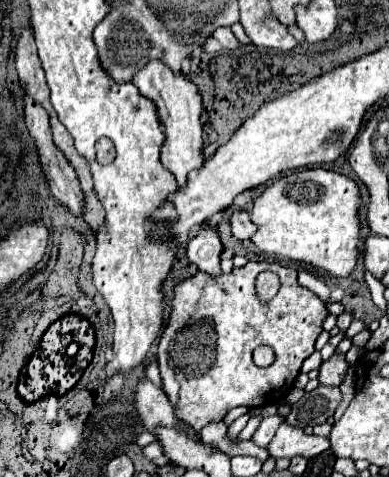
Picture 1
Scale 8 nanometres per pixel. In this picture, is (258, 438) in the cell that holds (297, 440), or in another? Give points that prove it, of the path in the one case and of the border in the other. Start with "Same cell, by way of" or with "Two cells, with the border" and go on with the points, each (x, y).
Two cells, with the border (267, 448), (267, 445), (269, 445), (269, 443), (273, 440), (273, 437), (275, 437), (275, 433), (278, 431), (278, 428), (285, 421)

